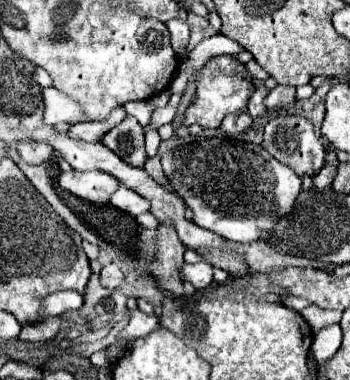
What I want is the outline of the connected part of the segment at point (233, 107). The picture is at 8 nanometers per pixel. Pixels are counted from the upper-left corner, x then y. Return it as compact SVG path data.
M217 55L217 57L209 59L209 63L205 63L205 67L199 71L199 77L195 81L195 97L185 109L183 127L199 123L201 127L215 129L221 125L225 115L229 115L229 113L239 115L239 113L247 111L247 103L255 91L255 83L251 77L241 75L243 69L245 69L245 65L239 63L237 57L233 57L233 55Z

